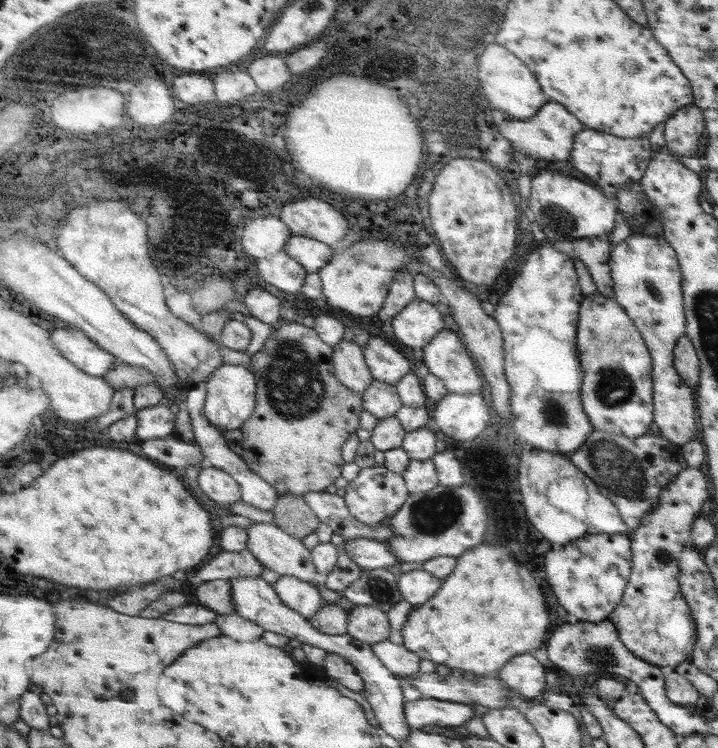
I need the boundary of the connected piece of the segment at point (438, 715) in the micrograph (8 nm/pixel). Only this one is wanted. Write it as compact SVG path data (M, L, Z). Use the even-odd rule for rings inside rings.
M421 698L403 704L403 718L411 732L421 728L459 728L471 716L469 706L465 704L435 698Z

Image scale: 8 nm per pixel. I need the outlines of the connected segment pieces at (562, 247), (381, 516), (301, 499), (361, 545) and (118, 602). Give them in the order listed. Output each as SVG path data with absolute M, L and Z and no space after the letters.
M609 236L583 238L583 240L571 240L571 242L549 242L549 244L557 252L565 254L569 260L579 260L587 268L597 292L603 298L613 300L613 282L607 266L607 258L611 252Z
M377 466L377 468L361 470L359 478L349 482L345 500L347 500L347 506L355 518L359 518L361 522L365 522L369 526L379 526L381 520L385 520L389 516L393 518L401 510L407 496L409 496L409 490L407 490L403 474L395 474L385 466Z
M279 496L273 516L277 526L299 540L305 540L323 526L323 520L315 514L305 496Z
M355 538L343 542L343 554L347 558L353 558L357 566L363 570L379 570L393 564L399 564L399 558L385 546L385 542L375 542L369 538Z
M157 580L157 582L149 582L149 586L143 586L141 590L131 590L127 594L121 594L107 604L121 614L137 616L137 614L145 614L147 606L151 606L165 594L167 594L167 588L161 584L161 580Z

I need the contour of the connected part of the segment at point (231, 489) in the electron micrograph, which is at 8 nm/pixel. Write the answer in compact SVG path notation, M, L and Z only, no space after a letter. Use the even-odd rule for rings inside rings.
M205 466L197 474L197 484L203 490L203 494L211 502L217 502L217 504L231 504L231 502L237 502L243 498L241 484L219 468Z

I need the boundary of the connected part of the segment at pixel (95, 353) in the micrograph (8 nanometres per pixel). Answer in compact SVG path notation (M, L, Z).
M79 326L69 328L55 328L51 332L51 342L55 348L75 366L79 366L83 372L91 376L105 376L117 358L109 352L105 352L97 342L93 342Z

